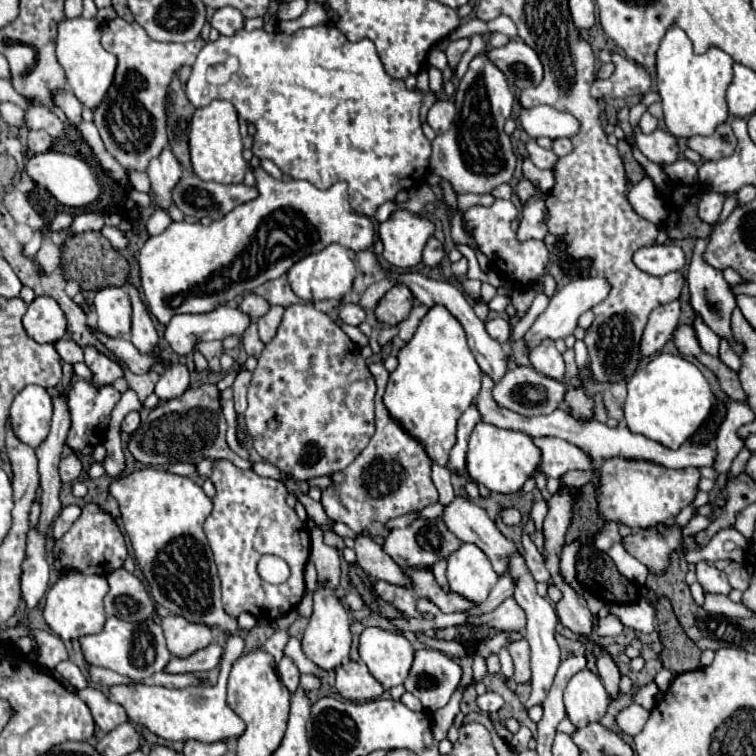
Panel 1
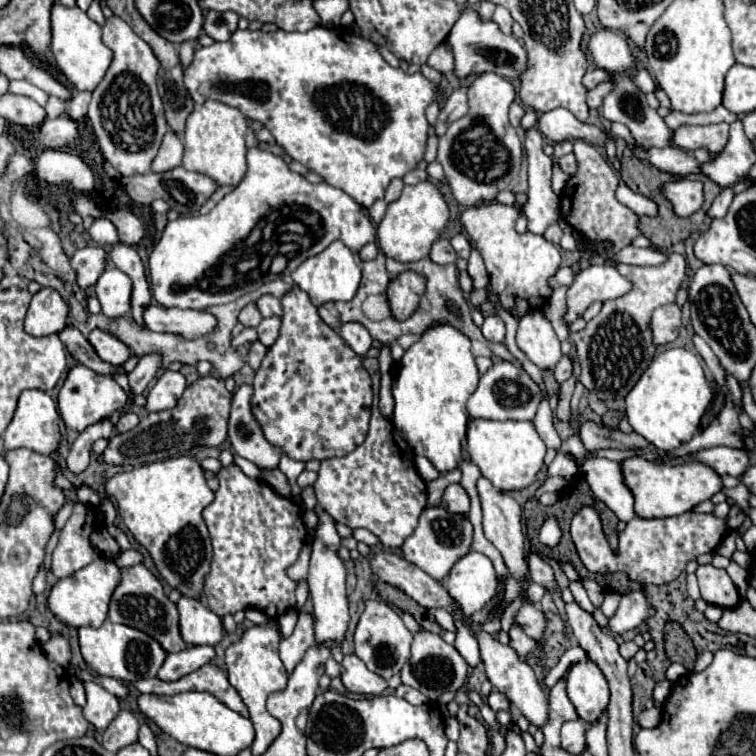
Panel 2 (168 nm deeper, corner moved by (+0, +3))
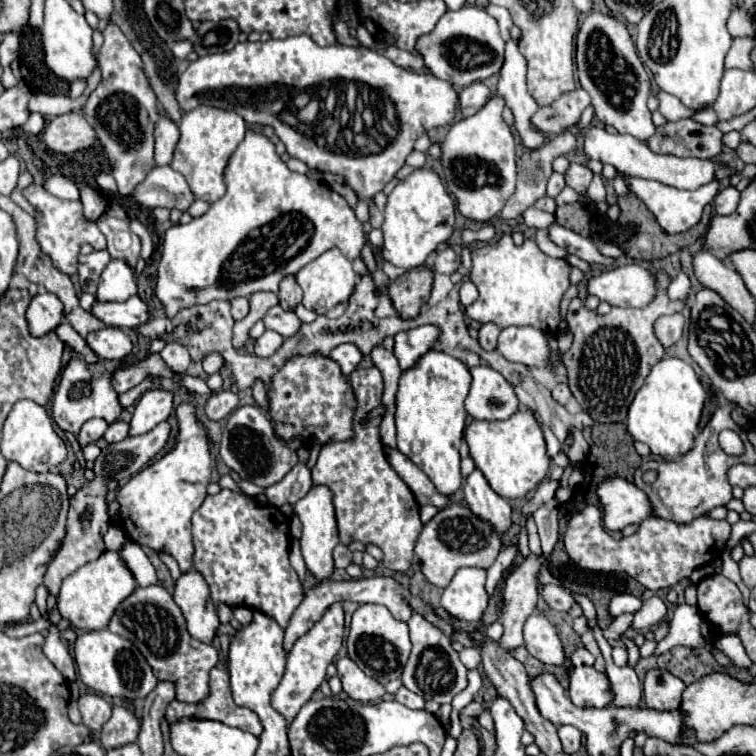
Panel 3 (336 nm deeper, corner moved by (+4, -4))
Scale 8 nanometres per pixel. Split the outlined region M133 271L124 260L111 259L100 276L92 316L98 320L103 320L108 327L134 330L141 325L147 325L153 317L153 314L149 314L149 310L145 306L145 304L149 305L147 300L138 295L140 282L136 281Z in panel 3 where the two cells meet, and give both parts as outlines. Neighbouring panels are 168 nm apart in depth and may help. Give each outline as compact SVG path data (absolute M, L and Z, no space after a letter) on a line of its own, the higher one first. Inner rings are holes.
M111 259L100 276L96 301L121 303L138 295L140 282L136 281L133 271L124 260Z
M140 295L130 296L121 303L96 301L92 316L98 320L103 320L108 327L134 330L141 325L147 325L153 317L152 313L149 314L145 304L149 305L147 300Z

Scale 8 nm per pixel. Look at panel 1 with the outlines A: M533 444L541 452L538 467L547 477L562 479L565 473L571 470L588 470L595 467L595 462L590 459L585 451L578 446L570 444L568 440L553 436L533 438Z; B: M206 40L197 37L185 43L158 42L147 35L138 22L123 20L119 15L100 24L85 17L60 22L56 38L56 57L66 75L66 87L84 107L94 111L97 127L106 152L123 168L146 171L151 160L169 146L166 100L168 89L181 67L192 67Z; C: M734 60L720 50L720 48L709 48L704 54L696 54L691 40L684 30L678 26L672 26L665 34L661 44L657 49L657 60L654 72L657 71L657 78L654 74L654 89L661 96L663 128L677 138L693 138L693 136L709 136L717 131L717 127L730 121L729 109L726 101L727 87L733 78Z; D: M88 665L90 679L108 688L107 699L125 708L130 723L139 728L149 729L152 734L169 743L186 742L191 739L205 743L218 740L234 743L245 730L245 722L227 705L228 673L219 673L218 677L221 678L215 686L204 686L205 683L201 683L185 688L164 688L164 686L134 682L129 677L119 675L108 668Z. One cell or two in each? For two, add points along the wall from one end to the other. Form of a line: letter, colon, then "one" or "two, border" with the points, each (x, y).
A: one
B: two, border (101, 24), (100, 43), (116, 57), (116, 68), (106, 96), (93, 110)
C: one
D: two, border (134, 682), (117, 683), (107, 687)

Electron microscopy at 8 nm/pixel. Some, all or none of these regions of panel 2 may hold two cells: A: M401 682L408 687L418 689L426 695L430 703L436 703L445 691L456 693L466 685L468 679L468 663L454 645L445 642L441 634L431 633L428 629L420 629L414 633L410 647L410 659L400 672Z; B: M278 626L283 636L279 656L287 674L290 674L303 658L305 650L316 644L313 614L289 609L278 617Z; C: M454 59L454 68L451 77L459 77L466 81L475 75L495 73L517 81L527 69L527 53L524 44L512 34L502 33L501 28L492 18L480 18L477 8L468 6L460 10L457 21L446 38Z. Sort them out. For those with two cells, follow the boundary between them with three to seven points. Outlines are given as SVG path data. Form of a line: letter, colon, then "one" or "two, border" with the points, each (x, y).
A: one
B: two, border (299, 611), (292, 632), (283, 637)
C: one

